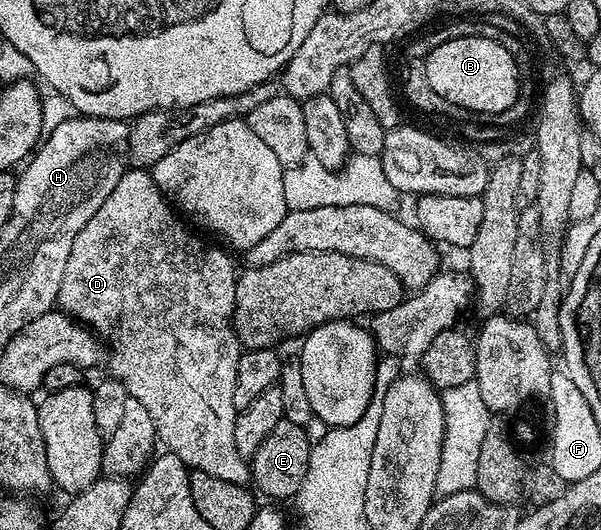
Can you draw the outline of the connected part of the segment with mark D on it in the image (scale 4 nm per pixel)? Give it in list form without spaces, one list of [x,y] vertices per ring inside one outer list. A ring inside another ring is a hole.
[[[125,169],[122,180],[114,184],[114,192],[110,192],[110,196],[106,196],[106,201],[102,203],[102,208],[98,208],[98,212],[90,216],[86,228],[78,232],[78,240],[74,240],[74,248],[70,248],[70,260],[66,260],[66,272],[62,272],[58,306],[68,317],[88,327],[106,347],[107,373],[124,385],[128,397],[138,400],[138,404],[142,404],[142,408],[150,412],[150,420],[154,420],[157,439],[167,453],[178,456],[178,460],[188,465],[189,471],[201,470],[210,476],[218,476],[218,480],[229,482],[232,486],[244,486],[250,478],[250,466],[234,445],[234,424],[238,413],[234,408],[234,380],[238,376],[238,360],[242,353],[236,328],[232,324],[232,313],[236,311],[238,269],[236,270],[235,264],[232,263],[233,255],[227,249],[224,251],[216,246],[204,246],[203,240],[198,235],[191,234],[180,221],[182,221],[181,215],[165,198],[147,169]]]

